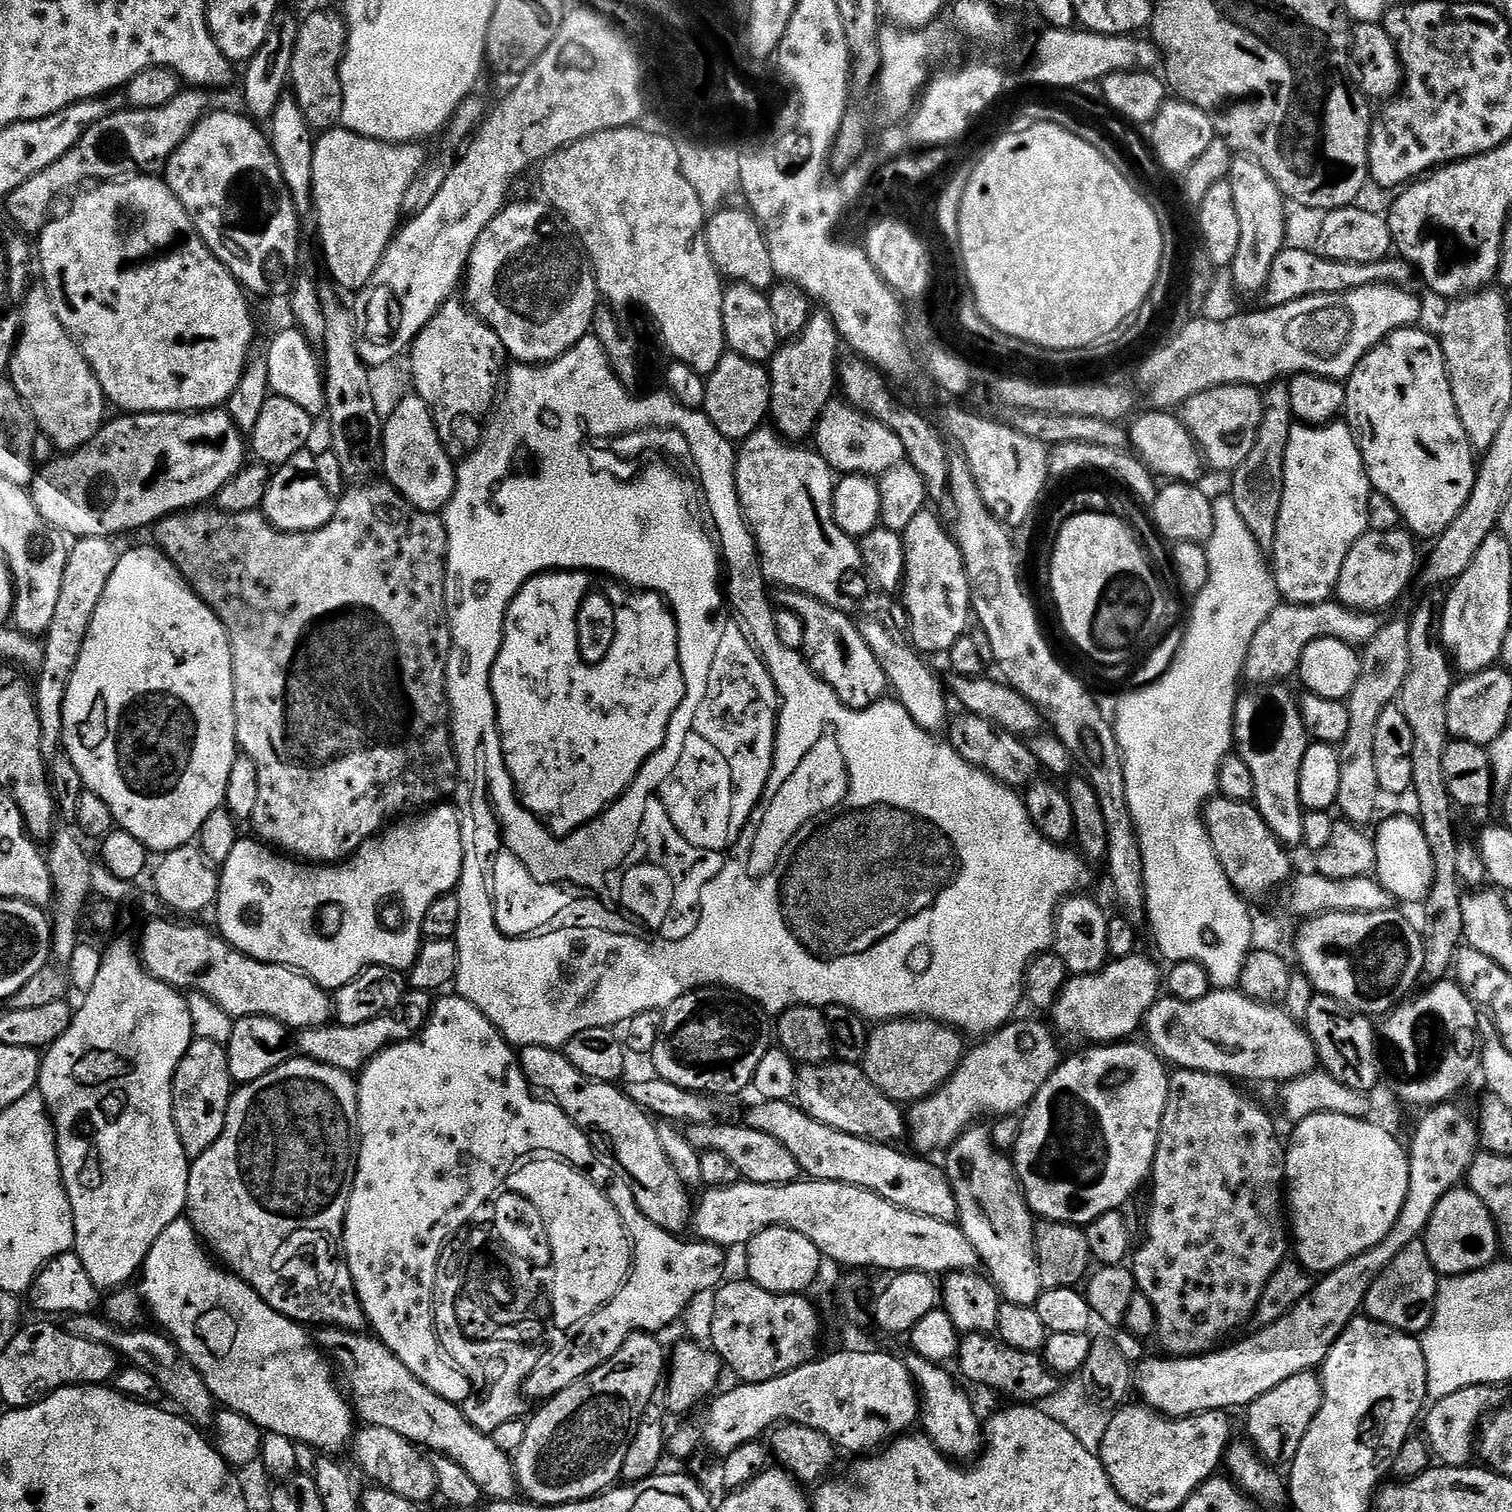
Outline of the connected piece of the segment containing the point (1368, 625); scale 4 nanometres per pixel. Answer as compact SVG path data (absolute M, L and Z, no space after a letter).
M1339 602L1322 604L1277 603L1276 608L1258 626L1244 658L1242 676L1252 684L1271 684L1287 681L1287 676L1297 671L1304 648L1318 638L1334 638L1346 642L1351 648L1366 645L1379 632L1382 620L1370 612L1358 612Z

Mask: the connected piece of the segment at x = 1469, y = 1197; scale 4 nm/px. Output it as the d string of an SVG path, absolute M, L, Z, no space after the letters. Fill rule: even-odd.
M1467 1186L1451 1188L1440 1199L1438 1206L1434 1206L1422 1239L1434 1270L1444 1278L1477 1272L1493 1263L1501 1251L1496 1221L1493 1220L1488 1207Z

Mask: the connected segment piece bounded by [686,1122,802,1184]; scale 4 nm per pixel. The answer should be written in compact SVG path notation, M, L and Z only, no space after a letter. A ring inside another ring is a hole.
M720 1123L687 1125L686 1135L690 1146L694 1146L701 1153L718 1150L718 1154L734 1162L737 1173L749 1184L792 1184L801 1179L798 1162L794 1162L790 1150L786 1150L786 1146L778 1142L778 1138L770 1138L770 1134L762 1134L743 1123Z

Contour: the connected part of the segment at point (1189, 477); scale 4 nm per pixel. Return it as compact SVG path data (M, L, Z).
M1172 410L1147 411L1141 416L1133 415L1132 425L1127 425L1126 431L1131 451L1139 456L1145 467L1157 477L1165 476L1163 478L1165 481L1199 485L1204 472L1206 473L1206 461L1200 455L1195 441L1179 420L1177 413Z

